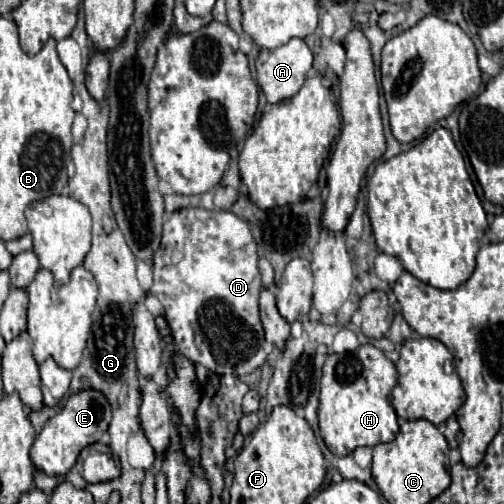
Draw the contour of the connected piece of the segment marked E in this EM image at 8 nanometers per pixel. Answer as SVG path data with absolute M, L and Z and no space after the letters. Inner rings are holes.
M82 390L78 394L72 394L68 398L64 410L60 410L54 418L50 418L46 422L46 426L42 428L42 432L36 436L36 440L30 448L32 464L48 476L66 474L74 466L80 450L84 446L90 446L92 442L100 440L100 436L106 432L106 428L110 424L110 418L112 418L110 404L106 402L106 398L100 392Z

